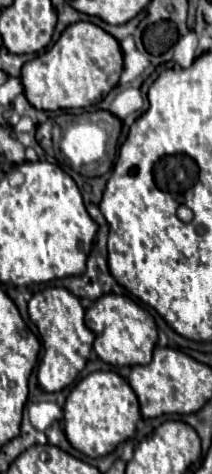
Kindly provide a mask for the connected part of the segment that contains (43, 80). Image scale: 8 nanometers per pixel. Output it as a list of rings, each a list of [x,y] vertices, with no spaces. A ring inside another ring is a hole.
[[[90,21],[68,25],[60,39],[42,55],[24,63],[20,81],[26,99],[44,111],[88,107],[102,101],[118,85],[122,73],[122,49],[118,41],[102,27]]]

